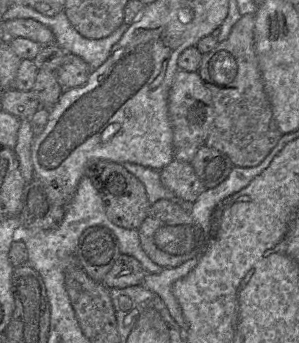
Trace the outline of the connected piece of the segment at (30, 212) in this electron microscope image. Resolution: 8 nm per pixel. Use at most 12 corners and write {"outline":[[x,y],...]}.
{"outline":[[37,177],[26,183],[23,229],[55,229],[65,207],[50,201]]}

